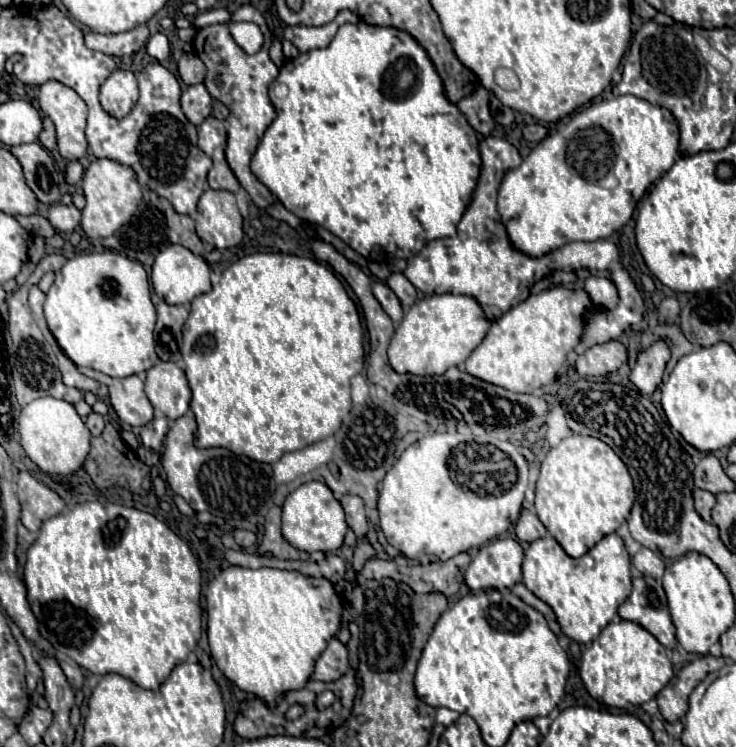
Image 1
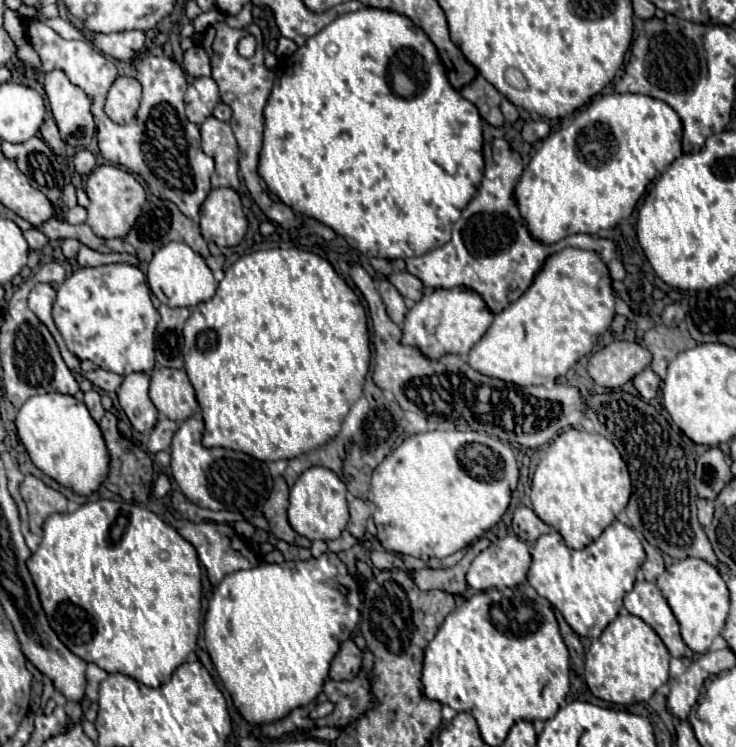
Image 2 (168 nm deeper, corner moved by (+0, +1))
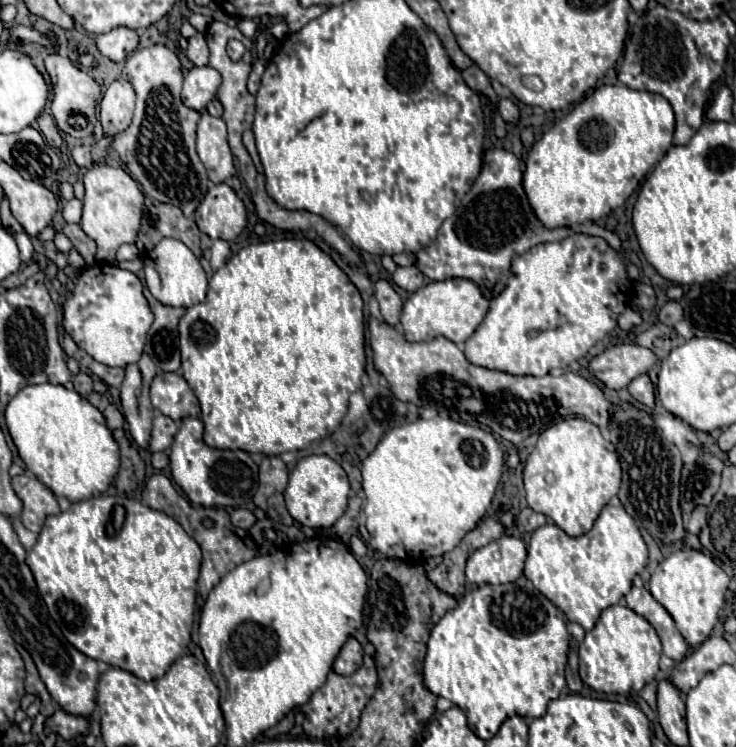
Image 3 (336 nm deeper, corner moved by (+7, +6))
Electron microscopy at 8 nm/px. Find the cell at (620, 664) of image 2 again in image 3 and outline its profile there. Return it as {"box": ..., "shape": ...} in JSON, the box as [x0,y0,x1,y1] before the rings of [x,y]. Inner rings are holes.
{"box":[578,605,662,695],"shape":[[[612,605],[602,611],[594,629],[588,631],[580,643],[578,674],[596,691],[626,695],[630,691],[640,691],[646,683],[656,679],[660,655],[662,645],[654,627],[630,607]]]}

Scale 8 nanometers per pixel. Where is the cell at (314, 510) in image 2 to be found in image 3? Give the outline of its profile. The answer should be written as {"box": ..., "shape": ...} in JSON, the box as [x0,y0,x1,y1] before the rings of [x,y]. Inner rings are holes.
{"box":[284,455,350,527],"shape":[[[310,455],[300,459],[296,469],[290,473],[284,499],[290,515],[302,525],[332,527],[348,507],[348,493],[350,493],[350,483],[346,471],[328,455]]]}

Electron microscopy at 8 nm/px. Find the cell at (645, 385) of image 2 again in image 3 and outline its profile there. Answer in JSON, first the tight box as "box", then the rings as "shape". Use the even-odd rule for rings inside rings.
{"box":[628,375,654,409],"shape":[[[640,375],[640,377],[632,379],[628,385],[628,391],[636,401],[646,405],[648,409],[654,409],[654,385],[648,379],[648,375]]]}

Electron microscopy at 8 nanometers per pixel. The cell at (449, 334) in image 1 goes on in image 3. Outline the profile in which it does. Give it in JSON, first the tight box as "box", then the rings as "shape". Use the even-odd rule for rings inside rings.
{"box":[400,279,488,343],"shape":[[[446,279],[432,281],[426,287],[414,291],[404,303],[400,321],[404,327],[404,337],[408,341],[430,341],[438,335],[444,335],[454,343],[464,343],[482,323],[486,311],[488,299],[482,295],[476,283],[470,279]]]}

